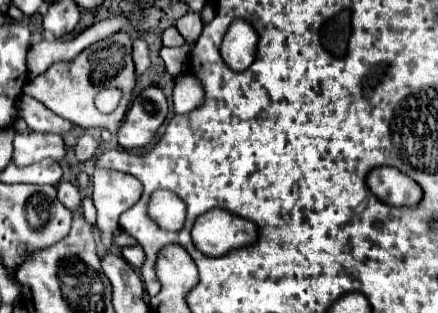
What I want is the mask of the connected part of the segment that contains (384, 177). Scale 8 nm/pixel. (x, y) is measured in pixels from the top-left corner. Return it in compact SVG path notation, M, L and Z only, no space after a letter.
M376 167L368 175L370 191L386 205L406 207L422 201L422 187L396 167Z

